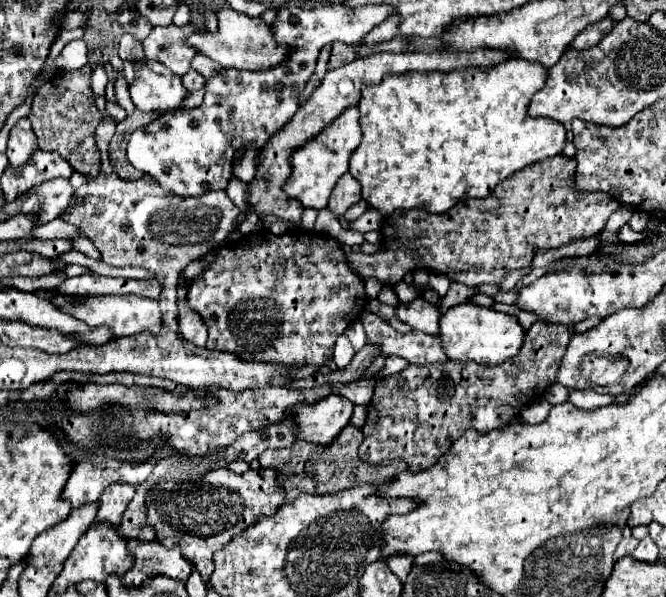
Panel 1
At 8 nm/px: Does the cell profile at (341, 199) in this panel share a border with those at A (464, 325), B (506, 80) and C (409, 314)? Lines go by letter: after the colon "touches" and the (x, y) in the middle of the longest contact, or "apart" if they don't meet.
A: apart
B: touches (358, 182)
C: apart

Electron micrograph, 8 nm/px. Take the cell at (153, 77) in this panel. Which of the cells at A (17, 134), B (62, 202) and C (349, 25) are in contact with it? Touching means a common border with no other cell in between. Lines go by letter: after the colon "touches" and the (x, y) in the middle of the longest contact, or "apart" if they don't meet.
A: apart
B: apart
C: touches (170, 111)

